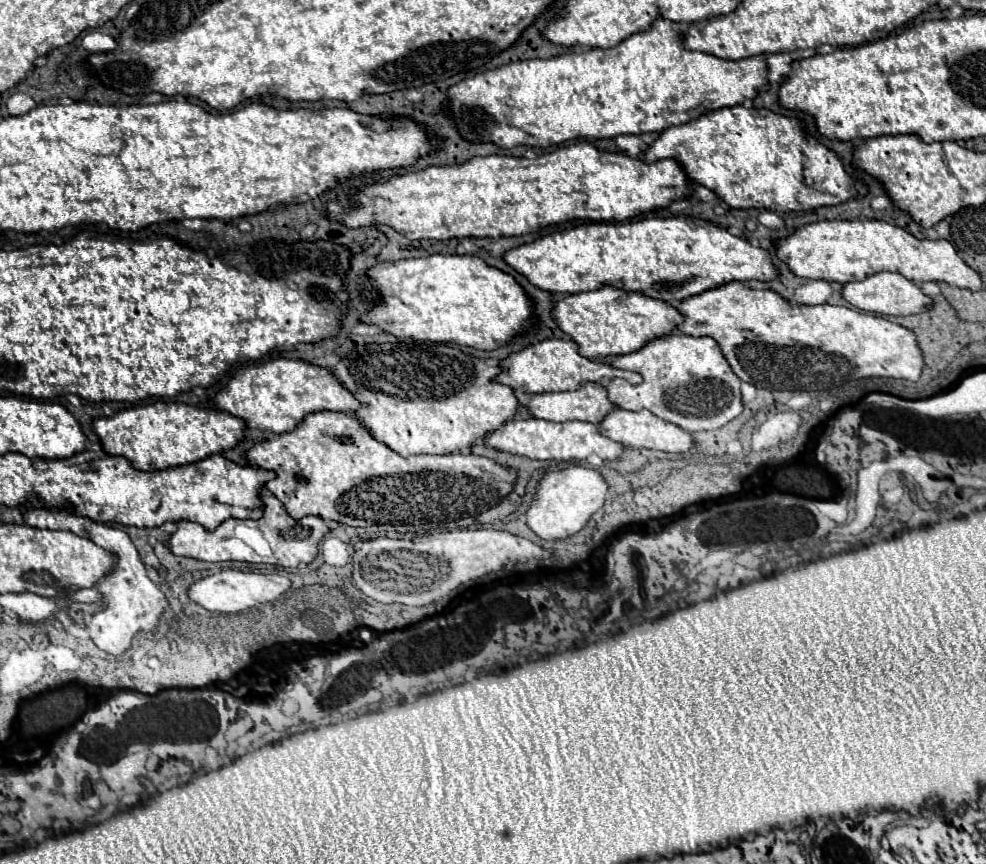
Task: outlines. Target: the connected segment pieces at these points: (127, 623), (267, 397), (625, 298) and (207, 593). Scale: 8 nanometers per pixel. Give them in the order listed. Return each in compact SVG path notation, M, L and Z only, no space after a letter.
M33 508L33 510L25 510L23 518L29 526L35 528L47 528L47 530L67 530L73 532L81 538L89 538L91 542L95 542L97 546L105 548L107 552L117 556L117 564L111 568L111 572L107 572L93 588L99 590L99 594L103 596L103 608L101 612L95 612L89 620L89 632L91 632L91 640L105 652L119 656L123 654L129 646L131 646L131 638L139 632L153 632L161 612L167 608L167 600L163 596L163 592L147 578L145 566L137 554L137 548L133 546L131 538L111 526L105 524L97 524L89 518L81 518L81 516L73 516L69 514L71 510L43 510L43 508Z
M275 358L263 364L249 364L239 368L221 388L221 392L213 396L211 402L215 410L229 412L241 418L247 428L257 428L275 434L291 432L309 412L353 412L359 408L359 402L353 398L353 394L343 388L327 368L285 358Z
M611 286L565 296L563 300L555 302L551 316L555 324L579 346L579 354L591 360L631 354L649 340L669 334L679 322L683 322L683 316L669 304L639 292L617 290Z
M223 570L205 578L199 578L197 582L191 582L187 588L187 596L211 612L221 614L233 614L247 608L253 608L263 602L271 602L279 598L285 590L289 590L291 580L281 574L255 574L255 572L241 572L241 570Z

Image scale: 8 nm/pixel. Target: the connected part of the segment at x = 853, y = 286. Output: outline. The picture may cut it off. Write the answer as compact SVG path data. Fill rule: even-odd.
M877 272L867 276L865 280L849 282L843 286L841 294L851 306L881 316L909 316L909 314L919 314L931 306L931 298L925 296L917 284L895 272Z

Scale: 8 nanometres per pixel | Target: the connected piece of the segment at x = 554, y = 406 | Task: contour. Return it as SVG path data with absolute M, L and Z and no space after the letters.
M585 382L577 390L533 394L525 408L533 418L551 422L567 420L601 422L603 416L615 408L615 404L609 402L601 384Z

